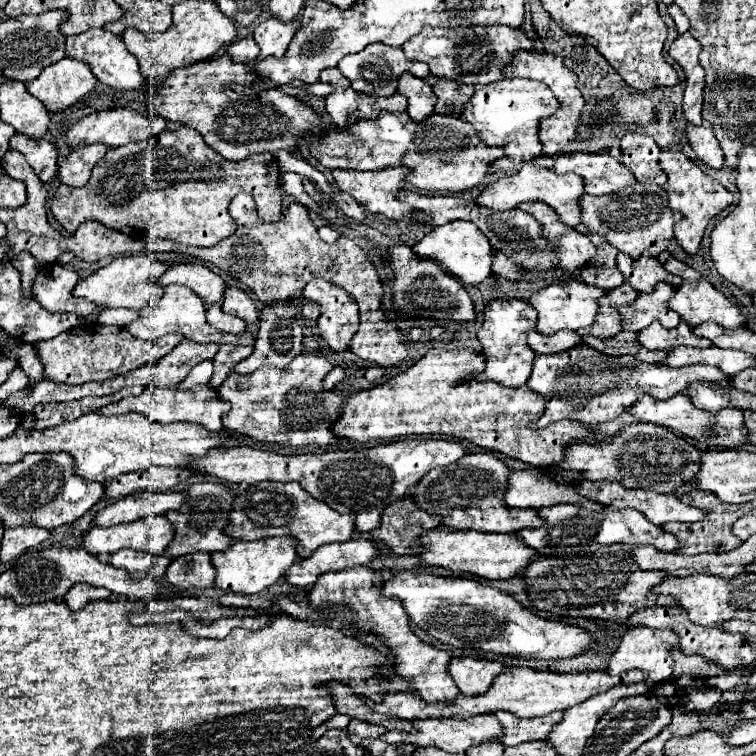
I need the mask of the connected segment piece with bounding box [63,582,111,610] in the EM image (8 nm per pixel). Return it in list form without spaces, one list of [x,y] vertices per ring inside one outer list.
[[[73,584],[69,588],[69,592],[63,596],[63,600],[67,600],[67,606],[71,610],[81,610],[87,602],[91,600],[103,600],[103,598],[109,598],[111,592],[107,592],[105,588],[95,588],[95,586],[89,586],[89,584]]]

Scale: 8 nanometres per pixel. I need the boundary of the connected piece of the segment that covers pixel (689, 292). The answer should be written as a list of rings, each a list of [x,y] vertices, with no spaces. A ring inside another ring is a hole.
[[[697,270],[683,276],[683,284],[669,300],[669,308],[675,310],[687,324],[715,322],[723,328],[743,328],[745,316],[727,300],[715,286],[711,286]]]

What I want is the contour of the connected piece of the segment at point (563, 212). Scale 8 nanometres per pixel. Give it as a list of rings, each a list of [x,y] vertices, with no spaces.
[[[523,166],[515,176],[505,176],[493,184],[489,184],[483,194],[475,200],[479,206],[487,206],[493,210],[513,210],[519,204],[527,200],[539,200],[555,208],[563,224],[577,226],[581,224],[581,208],[579,208],[579,196],[583,194],[583,178],[577,174],[557,174],[551,168],[541,166]]]

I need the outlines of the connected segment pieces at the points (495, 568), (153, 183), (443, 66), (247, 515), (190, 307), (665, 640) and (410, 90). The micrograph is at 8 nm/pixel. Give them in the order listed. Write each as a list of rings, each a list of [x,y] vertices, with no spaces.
[[[445,528],[425,532],[419,538],[419,544],[425,548],[421,558],[425,564],[443,566],[455,572],[471,572],[487,580],[495,578],[513,578],[523,574],[523,568],[539,558],[535,548],[529,548],[517,534],[485,534],[485,532],[447,532]]]
[[[179,126],[175,130],[163,130],[161,134],[143,142],[127,144],[123,148],[111,148],[99,160],[99,164],[95,164],[91,178],[83,188],[71,188],[67,184],[63,186],[63,182],[59,182],[57,192],[51,198],[51,212],[69,234],[73,234],[79,224],[95,220],[133,238],[151,234],[189,246],[213,246],[237,230],[237,222],[231,218],[227,208],[239,192],[253,194],[259,218],[263,218],[265,222],[277,222],[281,218],[283,194],[277,160],[269,154],[259,154],[249,156],[241,162],[229,162],[215,150],[211,150],[203,142],[203,136],[199,136],[199,132],[187,126]]]
[[[475,26],[475,28],[423,28],[417,36],[407,40],[403,46],[403,52],[409,60],[419,60],[425,62],[431,68],[431,74],[441,78],[441,80],[459,80],[461,84],[491,84],[495,80],[503,80],[503,68],[511,64],[511,56],[517,50],[535,50],[535,42],[527,38],[527,34],[521,28],[511,28],[511,26]]]
[[[259,482],[237,492],[225,532],[235,540],[293,536],[297,538],[297,554],[307,558],[323,544],[351,540],[351,534],[355,532],[355,516],[339,514],[327,504],[305,496],[305,490],[295,482]]]
[[[181,284],[165,286],[165,294],[157,302],[151,302],[151,304],[147,304],[147,308],[141,308],[137,312],[139,312],[139,320],[131,322],[127,326],[127,330],[133,336],[143,338],[143,340],[157,340],[157,338],[161,338],[165,334],[179,332],[185,338],[195,340],[199,344],[241,344],[241,346],[251,346],[255,342],[255,338],[253,338],[253,334],[249,330],[245,334],[241,334],[241,336],[231,336],[231,334],[219,332],[211,324],[207,324],[203,300],[195,292],[191,292],[187,286],[181,286]]]
[[[643,626],[641,628],[629,628],[625,632],[625,636],[621,638],[619,648],[613,652],[609,666],[607,666],[607,672],[609,674],[621,674],[621,672],[627,672],[631,668],[639,668],[647,674],[647,682],[645,682],[647,686],[655,684],[655,682],[669,680],[671,672],[673,672],[673,660],[667,652],[671,646],[677,646],[677,644],[679,644],[679,638],[669,628],[643,628]]]
[[[403,74],[399,78],[399,90],[397,92],[407,98],[407,102],[409,102],[407,114],[411,116],[411,120],[419,122],[419,120],[425,120],[429,114],[433,114],[437,96],[433,94],[431,86],[425,80],[415,78],[413,74]]]

